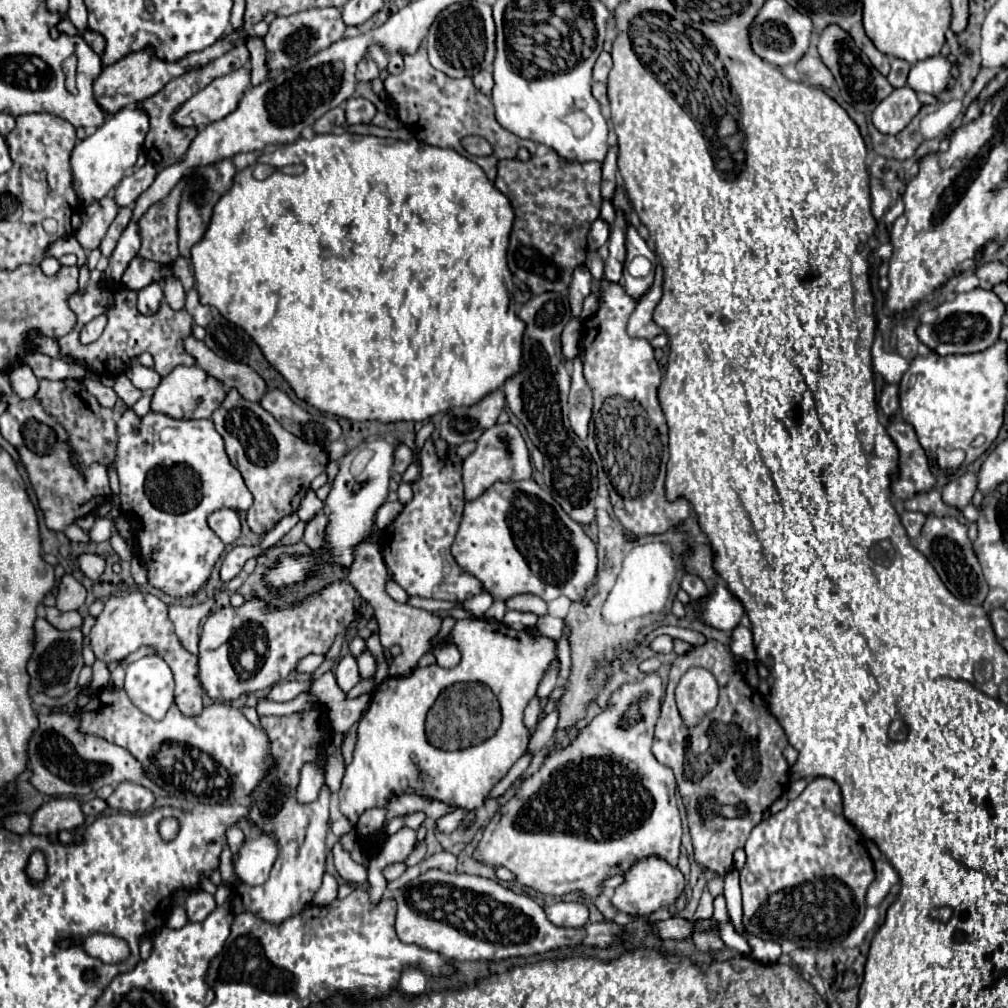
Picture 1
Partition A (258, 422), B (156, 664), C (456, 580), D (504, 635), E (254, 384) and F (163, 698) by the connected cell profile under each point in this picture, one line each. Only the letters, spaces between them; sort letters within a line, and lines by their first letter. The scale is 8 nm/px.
A
B F
C
D
E

